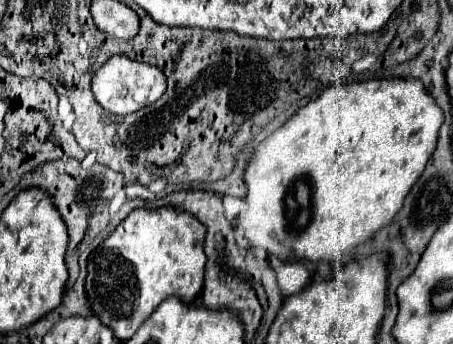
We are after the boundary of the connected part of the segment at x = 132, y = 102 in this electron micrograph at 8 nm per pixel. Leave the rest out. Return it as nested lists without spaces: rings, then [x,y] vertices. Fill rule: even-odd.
[[[107,62],[93,74],[93,94],[97,102],[111,114],[131,114],[155,100],[165,92],[165,76],[159,68],[107,68]]]

